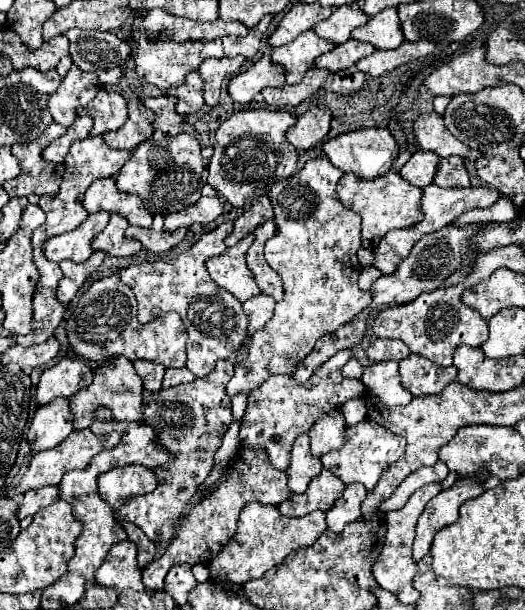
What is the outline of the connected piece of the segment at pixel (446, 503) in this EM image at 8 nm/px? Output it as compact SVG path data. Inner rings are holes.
M450 472L441 482L442 490L437 497L433 497L425 511L421 513L417 521L417 537L413 543L413 559L421 561L429 549L435 533L449 523L455 523L459 519L459 507L477 495L483 493L483 487L477 481L457 481L458 475ZM455 483L455 485L453 485ZM453 485L453 487L451 487ZM449 488L449 489L447 489Z

